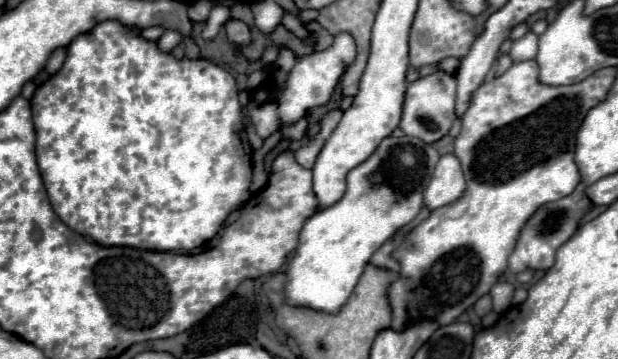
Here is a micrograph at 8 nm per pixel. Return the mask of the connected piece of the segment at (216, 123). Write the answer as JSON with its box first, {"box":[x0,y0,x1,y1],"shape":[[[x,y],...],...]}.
{"box":[31,20,251,252],"shape":[[[105,20],[91,32],[77,36],[67,48],[63,68],[35,90],[31,110],[37,132],[37,164],[53,210],[71,230],[93,238],[101,246],[129,246],[153,252],[189,252],[209,242],[219,232],[231,210],[249,198],[251,154],[243,148],[243,114],[235,78],[209,60],[187,56],[175,58],[171,52],[161,52],[157,42],[141,36],[141,28],[125,26],[119,20]]]}

